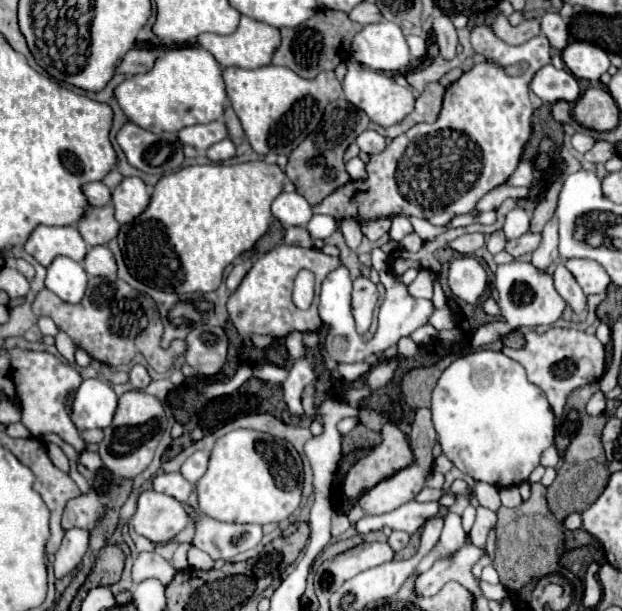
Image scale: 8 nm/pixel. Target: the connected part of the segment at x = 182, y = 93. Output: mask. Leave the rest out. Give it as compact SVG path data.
M178 47L168 49L156 59L156 67L144 75L134 75L122 81L114 93L128 119L146 131L170 131L178 133L184 127L196 123L210 123L222 119L226 85L222 79L222 67L214 55L202 47Z

